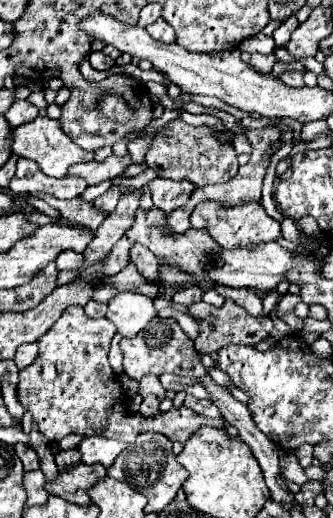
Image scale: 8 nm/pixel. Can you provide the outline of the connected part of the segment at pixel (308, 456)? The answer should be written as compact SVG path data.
M304 444L294 451L299 463L303 468L311 465L313 460L313 446L310 444Z

